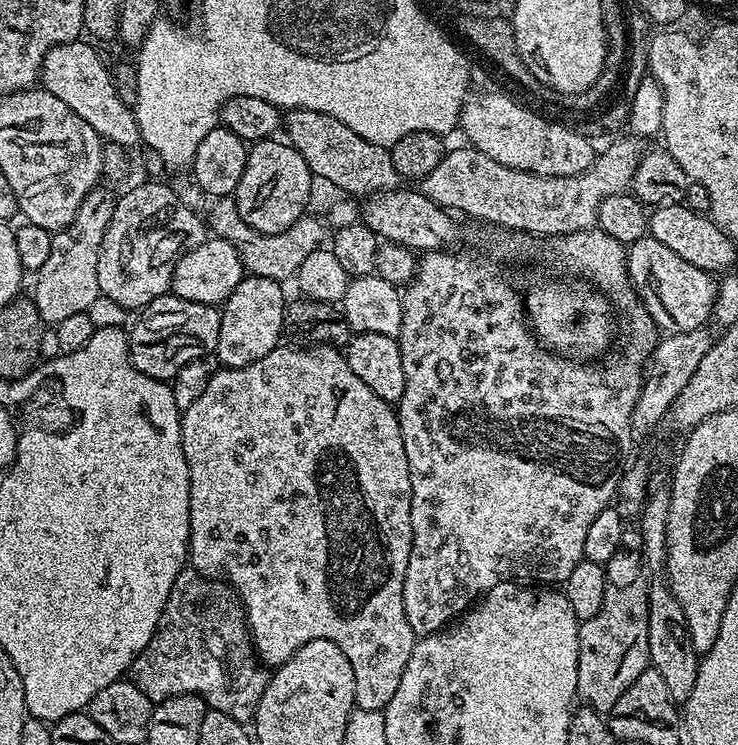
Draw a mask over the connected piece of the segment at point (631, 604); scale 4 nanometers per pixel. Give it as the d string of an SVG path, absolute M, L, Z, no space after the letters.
M621 546L614 554L614 558L610 558L610 562L604 565L604 573L606 574L606 598L602 598L602 610L598 610L598 614L594 614L594 618L583 621L580 624L580 633L578 634L578 686L576 687L576 694L587 707L593 708L601 714L611 713L614 702L618 702L618 698L622 698L622 694L626 694L630 682L634 682L634 678L638 678L638 674L642 674L642 670L646 670L650 666L648 658L650 654L650 638L648 637L648 586L650 580L646 575L644 557L640 555L639 547L628 547Z

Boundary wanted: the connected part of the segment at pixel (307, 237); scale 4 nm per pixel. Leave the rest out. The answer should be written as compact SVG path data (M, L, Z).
M232 196L219 197L213 204L216 205L212 208L211 231L213 228L216 231L213 233L219 239L230 241L238 249L244 263L245 273L281 282L291 281L295 277L298 266L302 266L302 261L309 254L314 254L314 250L325 243L326 225L319 216L305 214L298 222L294 222L294 226L290 226L282 234L262 234L246 226L246 222L242 222L238 214L238 206Z

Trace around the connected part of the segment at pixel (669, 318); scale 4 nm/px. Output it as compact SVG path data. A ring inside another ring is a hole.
M650 234L627 245L626 251L628 253L628 276L632 280L637 297L644 309L652 315L652 319L665 333L698 330L712 320L718 283L717 277L713 273L698 270L698 266L685 262L683 258L678 258L678 254L674 254L674 250L662 246L662 242L658 242L658 238L654 238Z

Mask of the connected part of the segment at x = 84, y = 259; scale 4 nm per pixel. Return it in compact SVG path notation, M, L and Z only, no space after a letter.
M108 186L92 188L70 226L53 235L50 257L46 258L41 270L35 273L36 282L32 293L32 299L38 306L39 316L45 325L55 326L73 314L87 312L90 303L100 296L98 254L117 201L110 189L112 188Z

